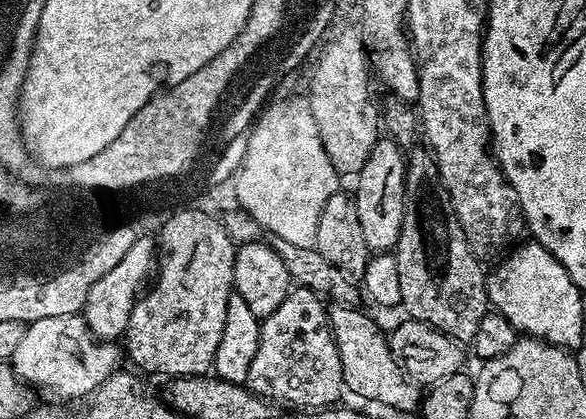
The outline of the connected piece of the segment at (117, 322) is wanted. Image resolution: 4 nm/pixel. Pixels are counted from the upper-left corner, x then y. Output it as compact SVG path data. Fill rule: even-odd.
M141 234L130 245L130 250L106 273L106 277L100 277L97 284L90 289L90 297L86 297L86 305L82 312L88 322L88 328L101 341L116 341L123 336L126 325L130 321L130 313L134 305L144 294L146 288L154 278L154 272L158 266L158 243L155 238Z

